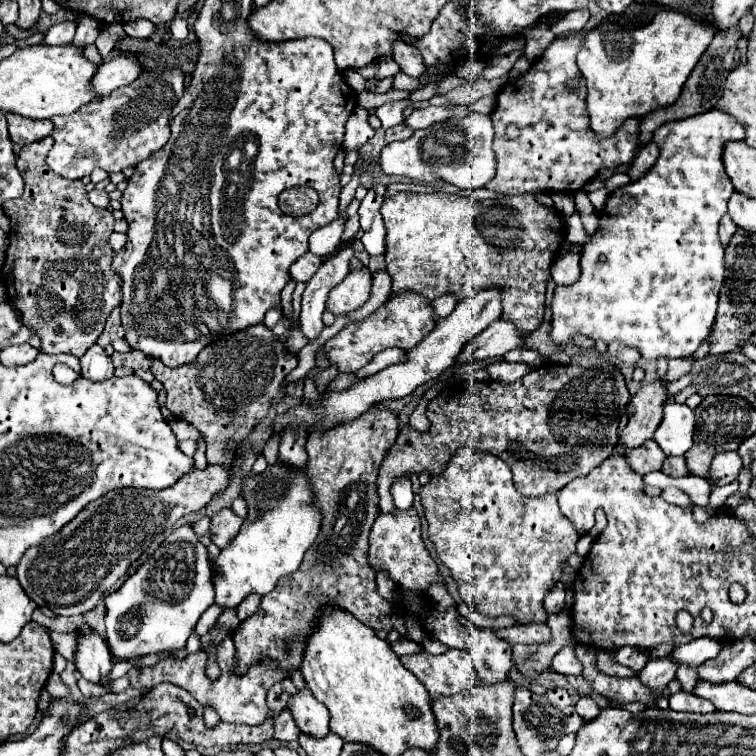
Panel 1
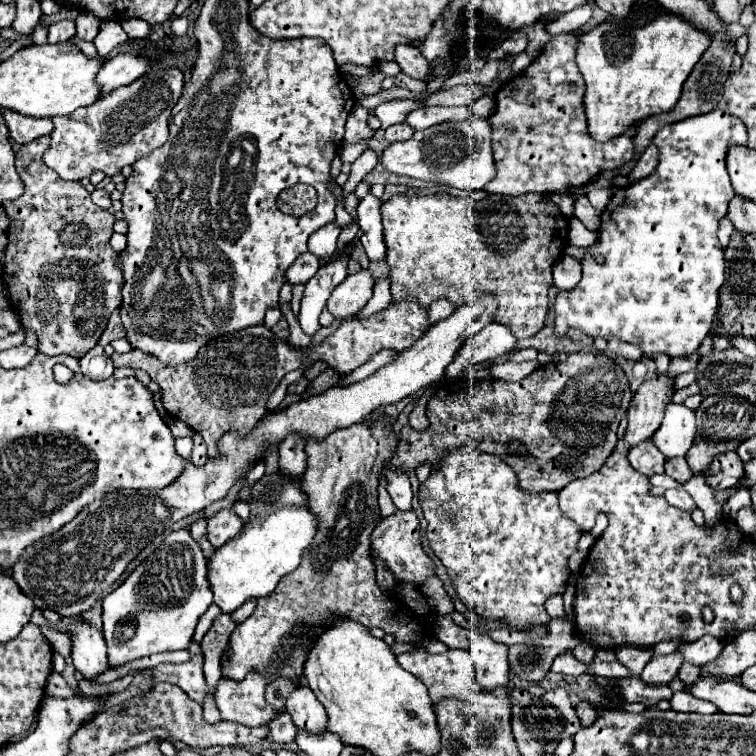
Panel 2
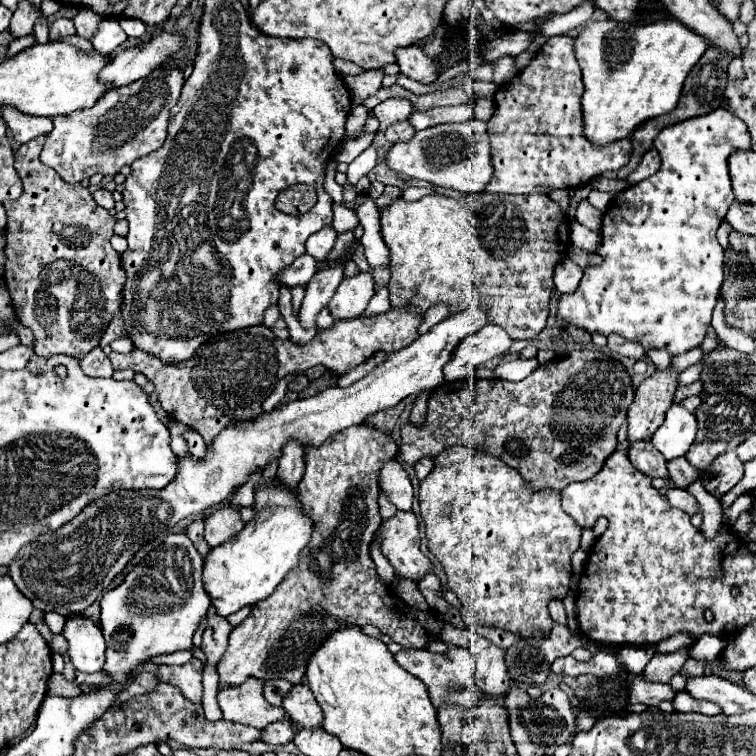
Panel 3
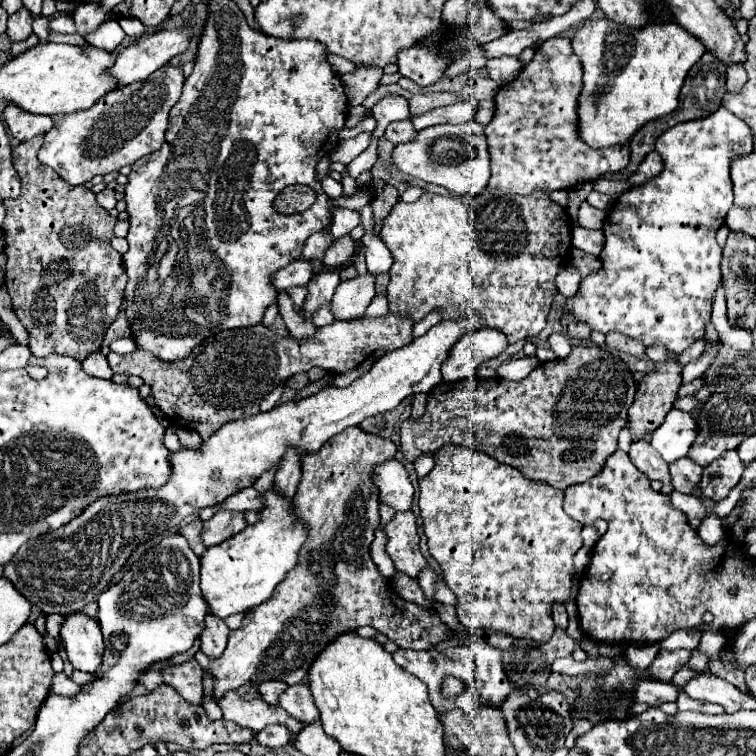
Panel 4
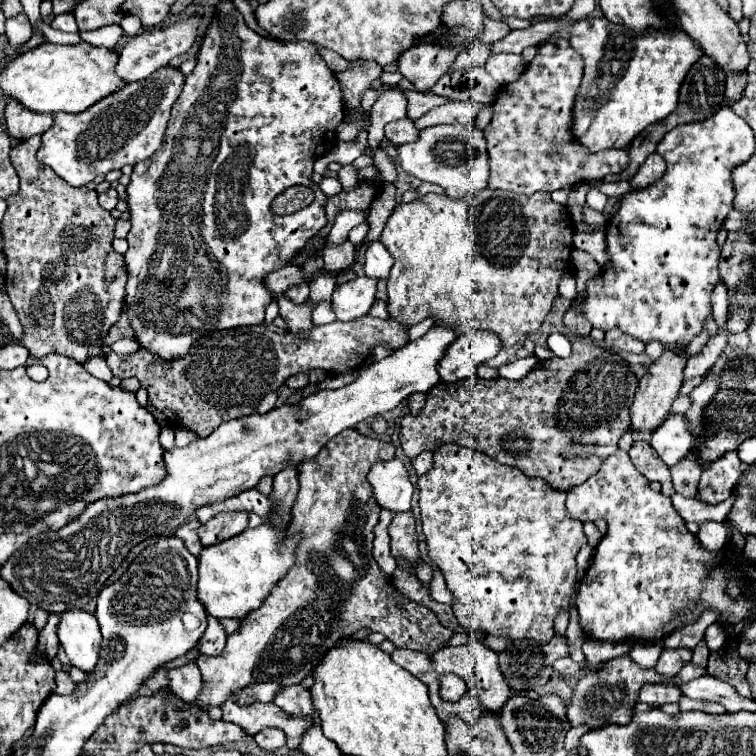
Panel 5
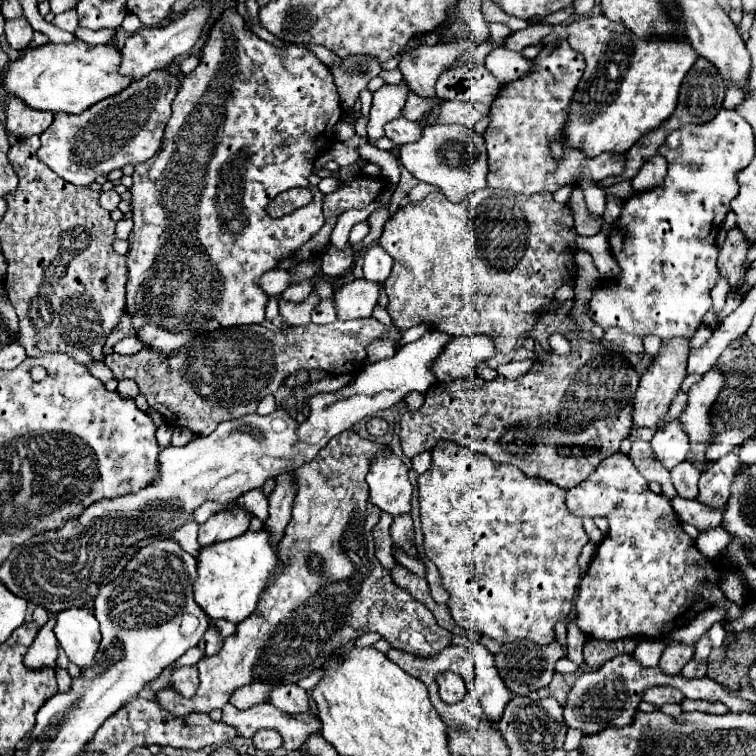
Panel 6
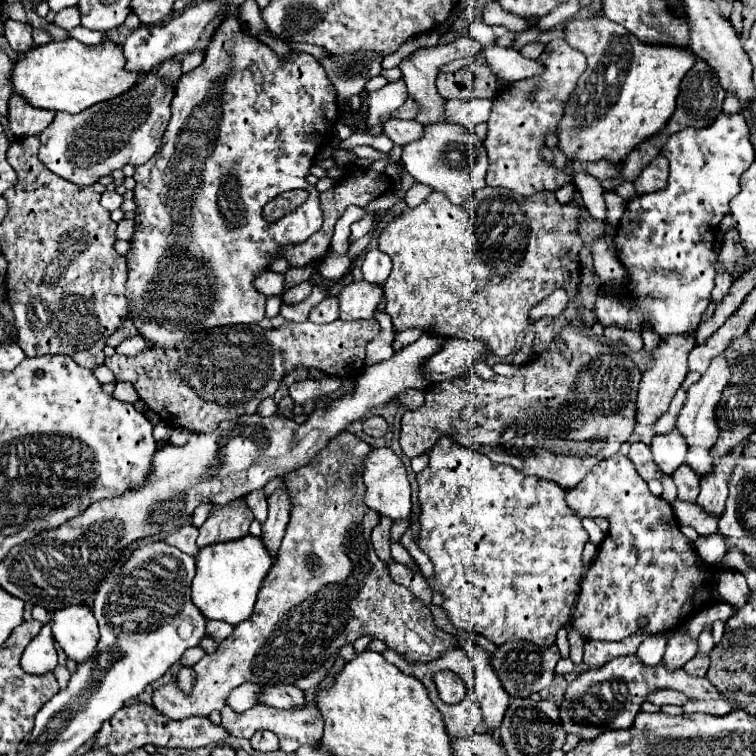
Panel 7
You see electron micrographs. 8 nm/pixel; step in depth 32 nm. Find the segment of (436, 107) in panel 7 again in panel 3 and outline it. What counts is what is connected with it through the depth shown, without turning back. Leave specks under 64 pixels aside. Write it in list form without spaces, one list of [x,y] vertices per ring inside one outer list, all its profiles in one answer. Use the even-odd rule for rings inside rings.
[[[408,46],[408,48],[396,48],[396,62],[400,66],[400,72],[408,78],[414,78],[422,84],[430,84],[438,78],[438,64],[430,60],[420,46]]]

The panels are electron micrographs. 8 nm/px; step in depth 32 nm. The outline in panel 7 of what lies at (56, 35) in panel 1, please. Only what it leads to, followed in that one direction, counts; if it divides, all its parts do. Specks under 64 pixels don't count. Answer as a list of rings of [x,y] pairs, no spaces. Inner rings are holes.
[[[76,6],[64,8],[62,12],[56,14],[54,24],[60,26],[60,28],[64,28],[64,30],[72,30],[72,28],[76,28],[76,26],[80,24],[80,12],[78,12],[78,8],[76,8]]]

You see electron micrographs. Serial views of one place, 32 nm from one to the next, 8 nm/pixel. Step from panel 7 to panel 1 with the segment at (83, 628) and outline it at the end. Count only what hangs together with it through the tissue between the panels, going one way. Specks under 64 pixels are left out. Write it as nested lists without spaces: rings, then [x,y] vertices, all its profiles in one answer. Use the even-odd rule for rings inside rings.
[[[82,632],[78,636],[78,652],[76,652],[76,668],[82,678],[108,686],[112,680],[108,674],[112,672],[112,654],[104,638],[98,632]]]

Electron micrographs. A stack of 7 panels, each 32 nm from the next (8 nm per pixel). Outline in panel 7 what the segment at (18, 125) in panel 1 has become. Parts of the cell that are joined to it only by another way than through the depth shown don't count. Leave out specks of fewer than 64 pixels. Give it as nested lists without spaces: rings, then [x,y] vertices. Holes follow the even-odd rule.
[[[12,94],[8,102],[8,128],[16,138],[40,134],[54,120],[54,112],[32,108],[22,96]]]

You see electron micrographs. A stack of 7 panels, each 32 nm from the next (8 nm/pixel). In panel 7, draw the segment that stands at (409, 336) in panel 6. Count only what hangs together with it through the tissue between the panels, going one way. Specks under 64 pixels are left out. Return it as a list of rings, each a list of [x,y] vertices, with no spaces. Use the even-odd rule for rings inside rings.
[[[410,328],[410,330],[404,330],[404,332],[400,332],[400,334],[396,334],[396,338],[394,338],[394,350],[398,352],[400,348],[404,348],[404,346],[408,346],[408,344],[412,344],[412,342],[416,342],[420,336],[422,336],[424,332],[420,332],[420,328]]]

